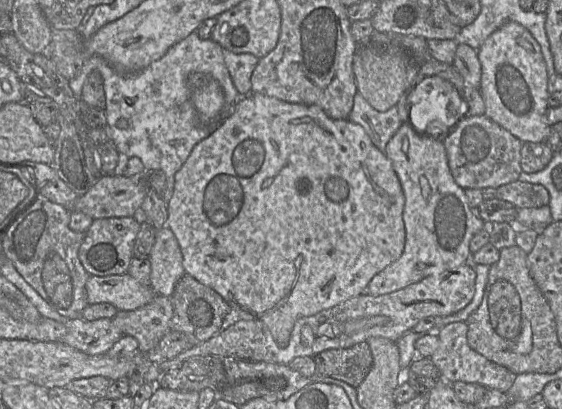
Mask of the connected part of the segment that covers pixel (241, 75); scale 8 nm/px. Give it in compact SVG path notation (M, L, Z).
M225 48L222 51L226 67L239 94L241 96L251 94L251 76L259 58L251 53L233 53Z

